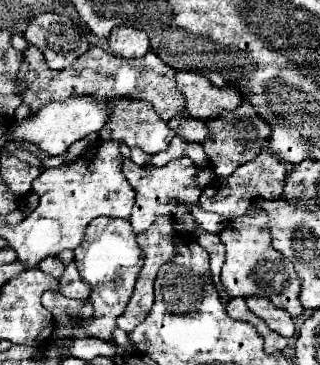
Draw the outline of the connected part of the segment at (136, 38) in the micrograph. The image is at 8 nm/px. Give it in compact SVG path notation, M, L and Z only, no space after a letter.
M116 26L108 36L108 46L120 58L142 58L150 50L148 34L128 26Z

